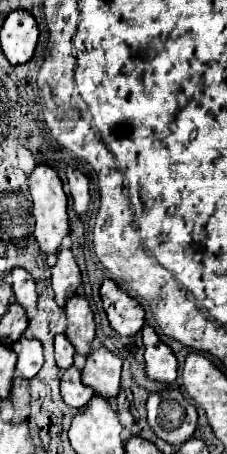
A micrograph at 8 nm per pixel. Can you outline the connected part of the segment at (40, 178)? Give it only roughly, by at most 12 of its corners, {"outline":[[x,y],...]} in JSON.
{"outline":[[54,168],[28,176],[34,238],[56,254],[70,234],[68,198]]}

